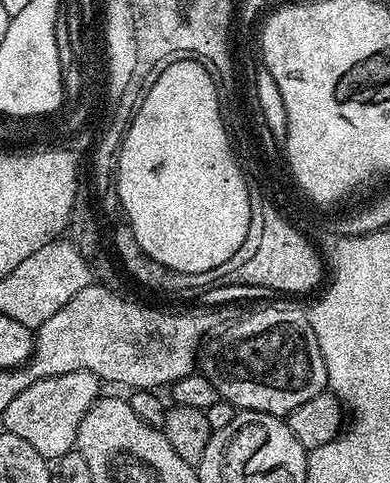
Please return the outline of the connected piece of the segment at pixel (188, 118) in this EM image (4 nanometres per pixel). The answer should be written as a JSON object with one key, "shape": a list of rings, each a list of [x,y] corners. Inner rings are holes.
{"shape":[[[178,63],[155,83],[155,91],[151,91],[135,131],[131,131],[131,139],[123,140],[119,148],[118,206],[127,214],[125,222],[133,229],[133,237],[137,237],[143,252],[174,271],[178,267],[183,267],[183,271],[203,271],[203,267],[223,263],[239,247],[239,239],[247,231],[247,195],[243,195],[243,179],[239,179],[239,171],[235,171],[235,163],[227,155],[219,98],[211,92],[207,75],[195,63]]]}

